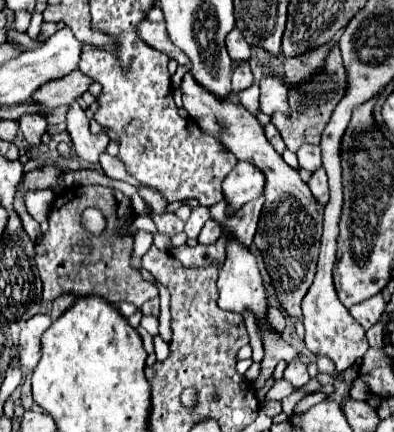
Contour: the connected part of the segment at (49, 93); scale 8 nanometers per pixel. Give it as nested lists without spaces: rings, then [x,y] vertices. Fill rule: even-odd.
[[[74,71],[58,81],[50,81],[48,85],[42,85],[34,93],[32,101],[38,103],[40,107],[44,107],[46,111],[60,107],[60,105],[72,105],[72,101],[82,97],[82,93],[86,93],[92,83],[94,83],[92,77],[88,77],[80,71]]]

